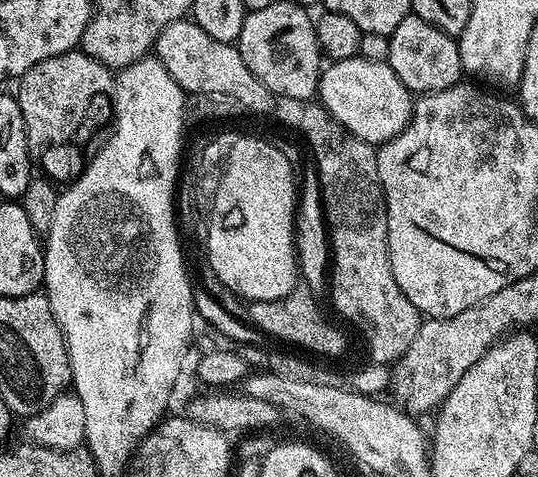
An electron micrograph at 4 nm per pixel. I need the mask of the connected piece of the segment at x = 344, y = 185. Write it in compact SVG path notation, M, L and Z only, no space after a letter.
M318 111L318 147L310 150L319 174L324 222L330 246L330 296L332 305L348 321L360 325L368 353L375 364L388 367L400 357L418 334L422 315L402 295L394 279L388 254L388 205L378 179L377 146L326 121Z

